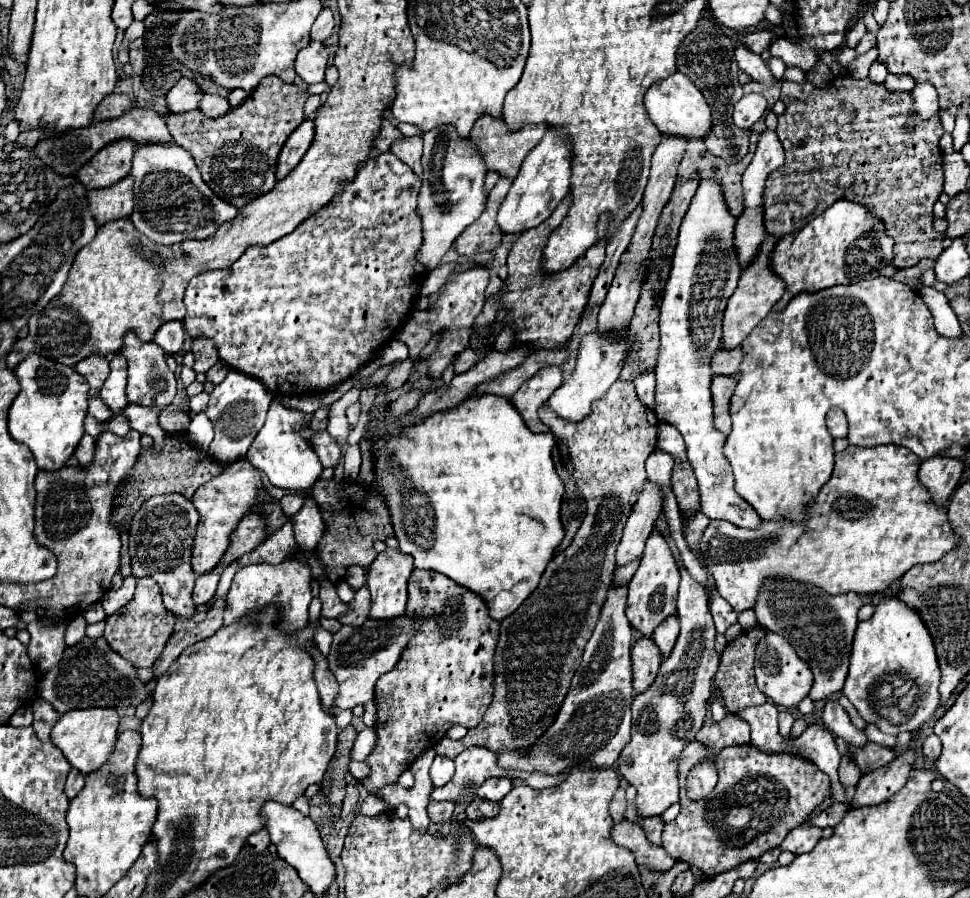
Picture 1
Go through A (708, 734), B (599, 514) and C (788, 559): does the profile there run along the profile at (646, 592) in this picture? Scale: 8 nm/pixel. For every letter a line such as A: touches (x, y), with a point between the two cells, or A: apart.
A: apart
B: apart
C: apart

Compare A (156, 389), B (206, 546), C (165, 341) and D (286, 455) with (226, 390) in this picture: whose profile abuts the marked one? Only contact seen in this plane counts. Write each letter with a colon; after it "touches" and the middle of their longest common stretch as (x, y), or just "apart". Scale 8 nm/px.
A: apart
B: touches (235, 461)
C: apart
D: touches (261, 427)

